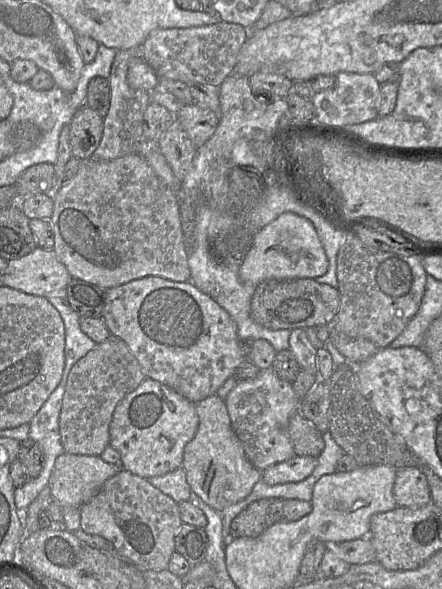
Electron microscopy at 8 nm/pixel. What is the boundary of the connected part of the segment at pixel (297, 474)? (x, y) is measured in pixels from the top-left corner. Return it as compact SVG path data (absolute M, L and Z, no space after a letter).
M294 456L262 471L261 479L268 485L299 482L309 477L316 465L316 457Z

